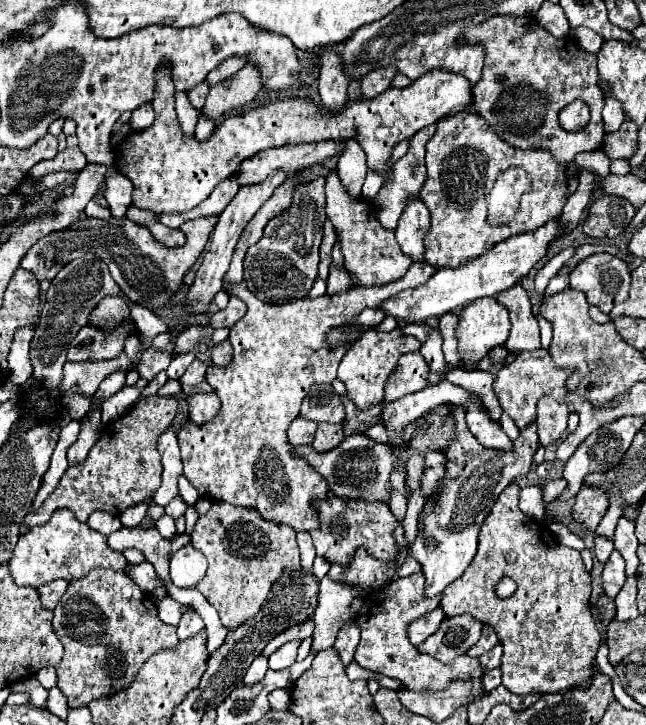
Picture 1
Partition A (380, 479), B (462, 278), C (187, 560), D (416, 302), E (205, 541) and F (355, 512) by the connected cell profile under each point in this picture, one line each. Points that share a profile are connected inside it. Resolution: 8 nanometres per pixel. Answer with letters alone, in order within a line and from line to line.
A
B D
C
E
F

